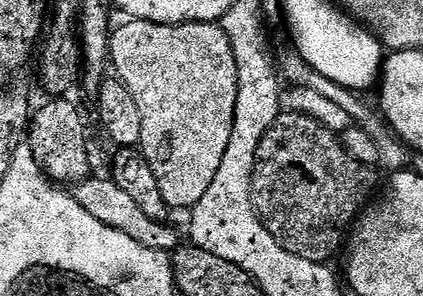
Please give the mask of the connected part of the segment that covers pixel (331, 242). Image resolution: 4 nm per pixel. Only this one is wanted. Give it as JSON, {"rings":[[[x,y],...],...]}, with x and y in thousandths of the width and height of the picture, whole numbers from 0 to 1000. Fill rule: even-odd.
{"rings":[[[671,372],[638,439],[629,439],[610,493],[596,578],[596,693],[605,699],[605,726],[629,777],[638,777],[650,811],[686,845],[686,858],[704,858],[704,872],[764,892],[783,882],[783,865],[801,838],[806,848],[818,811],[818,774],[872,686],[870,659],[889,635],[889,578],[882,557],[832,537],[813,500],[811,470],[797,449],[792,459],[771,422],[754,419],[742,395],[719,378]]]}

